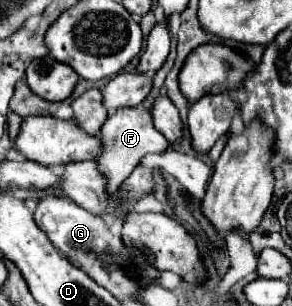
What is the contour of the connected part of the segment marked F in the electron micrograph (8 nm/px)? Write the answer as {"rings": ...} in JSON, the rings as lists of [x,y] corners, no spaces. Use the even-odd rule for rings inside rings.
{"rings":[[[122,107],[116,113],[112,113],[106,123],[102,125],[100,131],[100,139],[104,143],[104,149],[100,153],[100,157],[96,159],[98,169],[106,175],[110,191],[116,191],[120,187],[120,183],[124,179],[128,179],[128,175],[134,171],[134,167],[140,163],[140,159],[148,153],[164,153],[168,149],[168,139],[154,127],[152,123],[152,113],[150,109],[140,107]]]}

